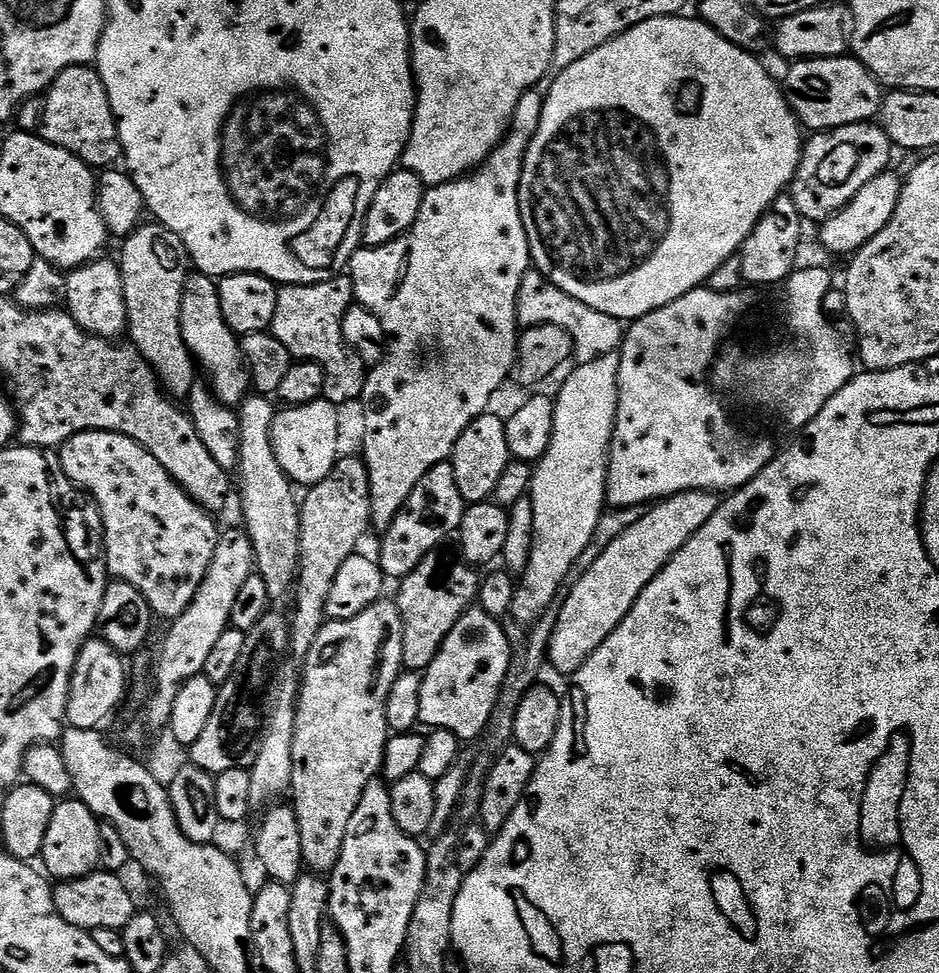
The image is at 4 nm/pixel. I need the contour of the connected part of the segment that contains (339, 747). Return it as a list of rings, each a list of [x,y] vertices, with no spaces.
[[[388,598],[374,602],[374,606],[362,610],[358,618],[328,620],[318,638],[314,638],[310,654],[302,662],[302,683],[294,726],[290,806],[298,818],[298,834],[302,834],[304,863],[313,873],[331,873],[342,854],[342,842],[346,842],[346,826],[350,826],[350,818],[354,818],[354,810],[358,810],[366,786],[377,779],[383,769],[384,747],[390,735],[386,702],[390,686],[394,686],[403,668],[402,618],[400,609]]]

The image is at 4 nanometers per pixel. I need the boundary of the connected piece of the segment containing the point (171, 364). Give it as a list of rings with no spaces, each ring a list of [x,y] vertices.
[[[159,222],[141,223],[140,227],[123,241],[124,249],[118,255],[122,286],[128,311],[127,335],[131,343],[152,367],[161,388],[177,401],[187,401],[198,380],[198,368],[182,338],[180,307],[184,293],[184,279],[190,274],[188,251],[170,229]]]

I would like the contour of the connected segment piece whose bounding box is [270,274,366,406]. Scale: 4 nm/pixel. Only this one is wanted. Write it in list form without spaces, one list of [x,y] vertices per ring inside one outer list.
[[[348,274],[335,276],[332,280],[318,282],[317,284],[286,284],[278,291],[278,310],[274,310],[274,322],[270,329],[273,336],[290,350],[290,354],[297,360],[313,360],[320,364],[324,371],[324,394],[323,399],[337,406],[343,406],[351,402],[359,401],[364,393],[364,377],[366,366],[362,358],[348,345],[342,334],[342,318],[346,310],[353,307],[354,293],[352,291],[352,277]]]

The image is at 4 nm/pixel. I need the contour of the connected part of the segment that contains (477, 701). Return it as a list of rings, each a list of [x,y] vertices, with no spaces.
[[[478,606],[467,608],[454,622],[454,628],[446,634],[434,662],[422,673],[422,694],[420,695],[420,724],[432,724],[436,728],[445,728],[453,732],[462,742],[479,741],[487,728],[491,714],[494,713],[496,699],[499,696],[503,679],[506,678],[508,667],[514,651],[513,645],[508,645],[508,636],[499,619]]]

